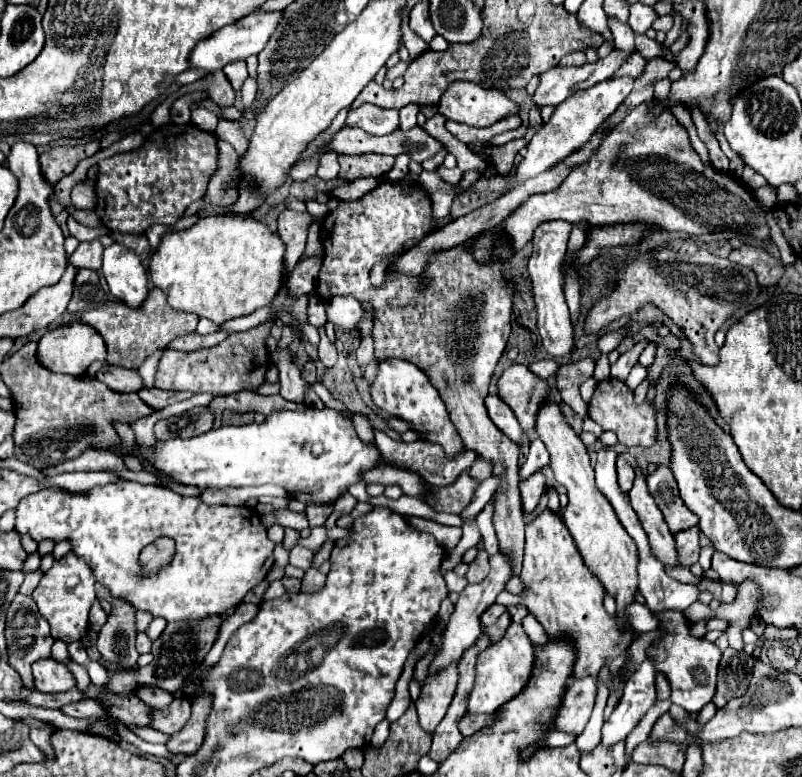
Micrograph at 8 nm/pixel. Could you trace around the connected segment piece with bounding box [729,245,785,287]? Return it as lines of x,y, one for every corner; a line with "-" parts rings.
743,245
741,249
731,251
729,259
735,261
735,263
743,263
743,265
751,267
757,273
757,283
761,287
777,285
779,279
783,277
783,271
785,271
785,265
761,247

